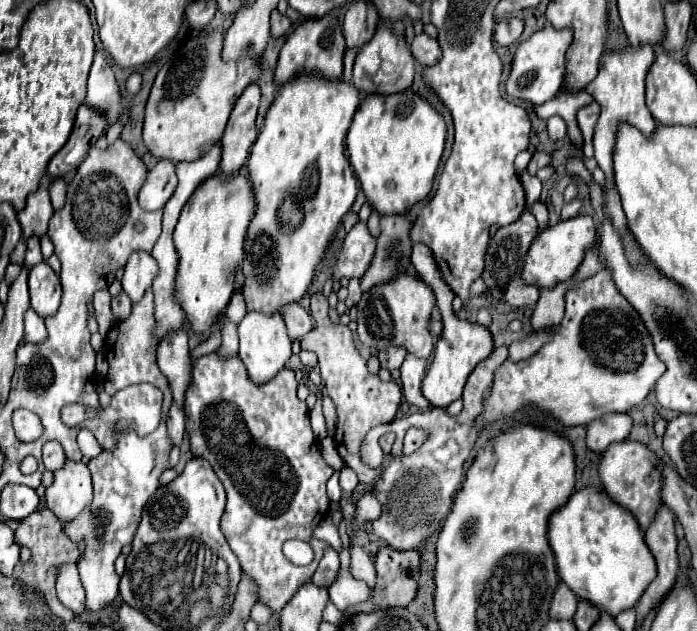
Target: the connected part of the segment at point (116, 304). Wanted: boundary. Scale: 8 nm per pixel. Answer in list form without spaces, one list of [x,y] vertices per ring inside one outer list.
[[[121,292],[117,298],[113,298],[111,308],[113,308],[113,316],[115,316],[117,322],[121,322],[123,318],[129,318],[129,314],[131,314],[131,300],[129,300],[129,296]]]

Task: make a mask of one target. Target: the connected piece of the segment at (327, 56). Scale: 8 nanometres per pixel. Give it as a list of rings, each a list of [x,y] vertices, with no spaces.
[[[325,14],[319,20],[305,20],[287,36],[287,40],[279,52],[279,62],[275,68],[275,82],[277,84],[289,82],[297,70],[317,72],[323,78],[339,80],[343,74],[343,54],[345,54],[343,24],[337,18]]]

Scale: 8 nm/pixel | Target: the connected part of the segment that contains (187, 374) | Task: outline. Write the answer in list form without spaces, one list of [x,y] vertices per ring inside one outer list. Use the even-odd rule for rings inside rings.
[[[175,330],[175,334],[169,334],[167,338],[163,338],[163,342],[159,342],[157,366],[171,384],[173,400],[179,406],[183,406],[183,394],[191,378],[191,362],[185,330]]]

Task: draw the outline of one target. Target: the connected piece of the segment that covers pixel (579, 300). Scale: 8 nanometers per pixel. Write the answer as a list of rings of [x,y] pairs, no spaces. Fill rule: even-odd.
[[[599,270],[597,274],[583,280],[579,288],[567,292],[565,300],[565,316],[551,344],[543,346],[535,356],[527,360],[505,360],[497,368],[485,410],[477,420],[479,426],[509,418],[525,404],[537,404],[539,408],[551,412],[563,426],[587,426],[595,418],[603,418],[615,412],[629,412],[633,406],[639,406],[649,396],[655,382],[663,376],[665,364],[655,354],[651,334],[647,332],[643,320],[637,316],[635,308],[615,288],[609,270]]]

